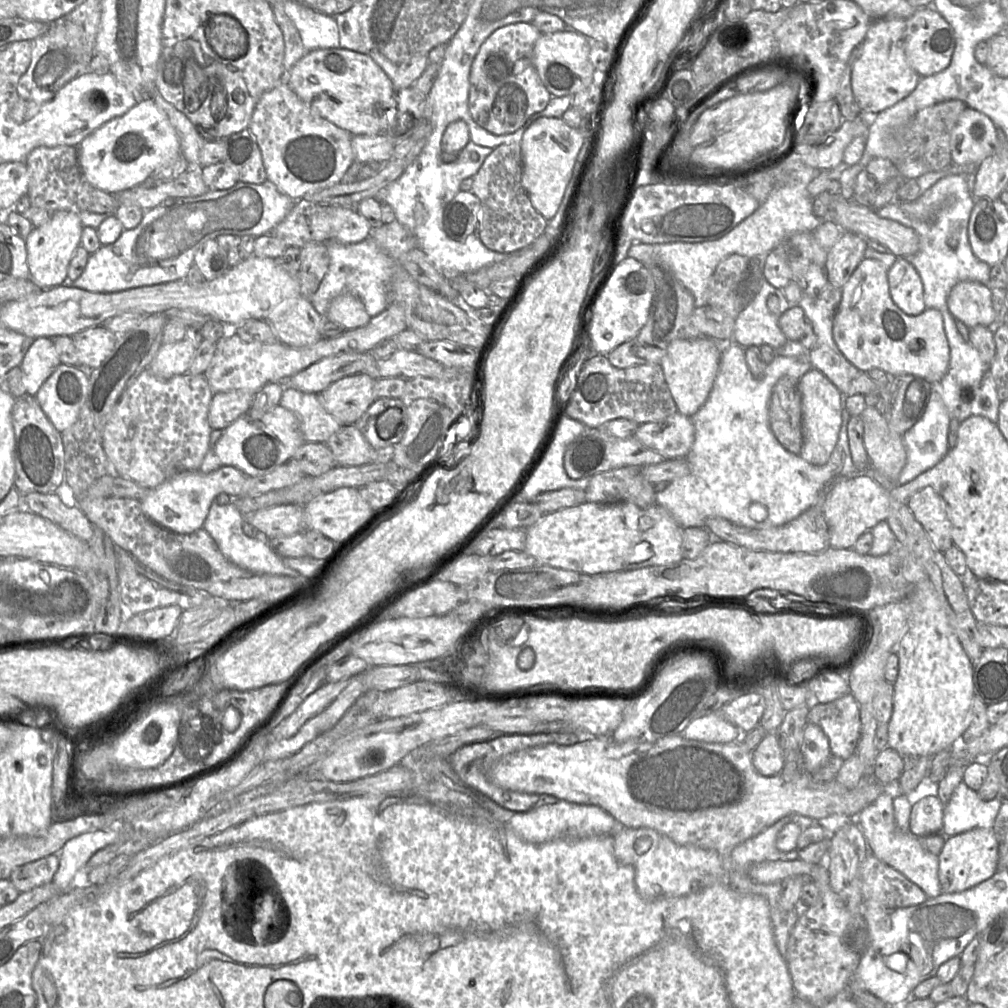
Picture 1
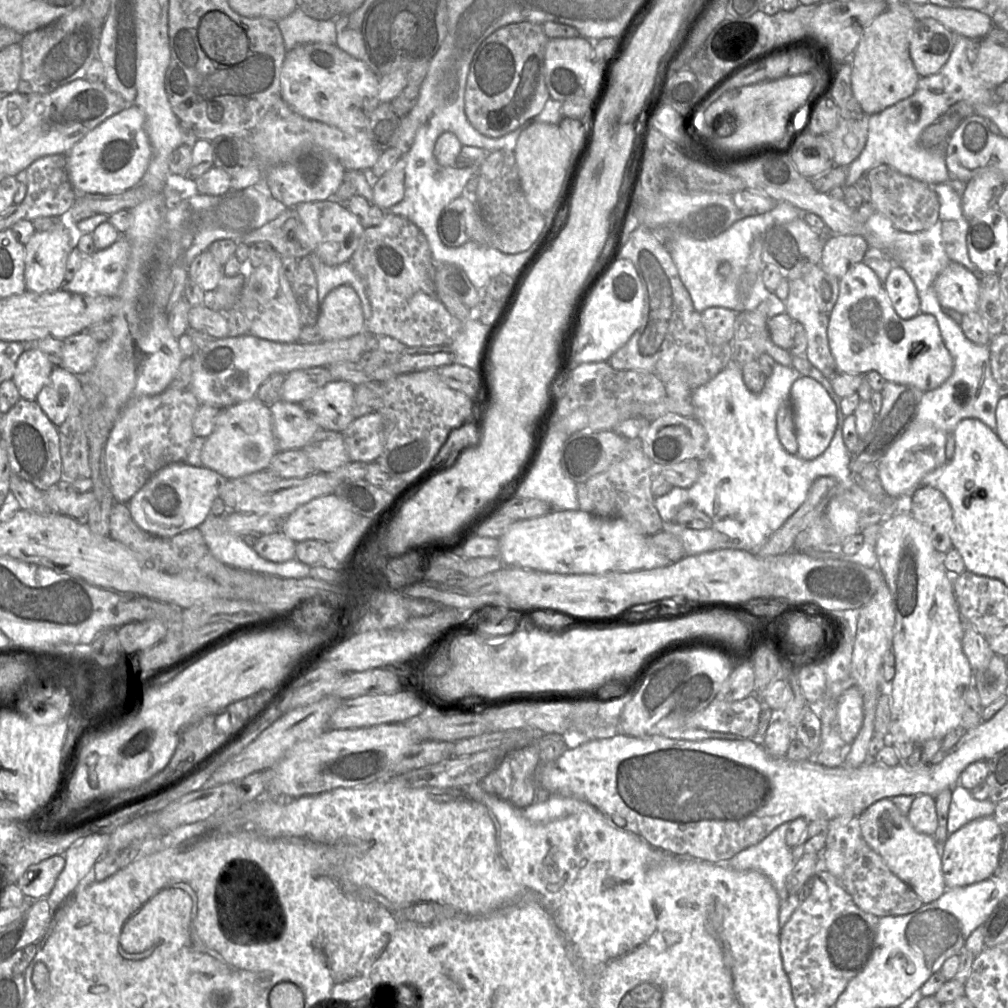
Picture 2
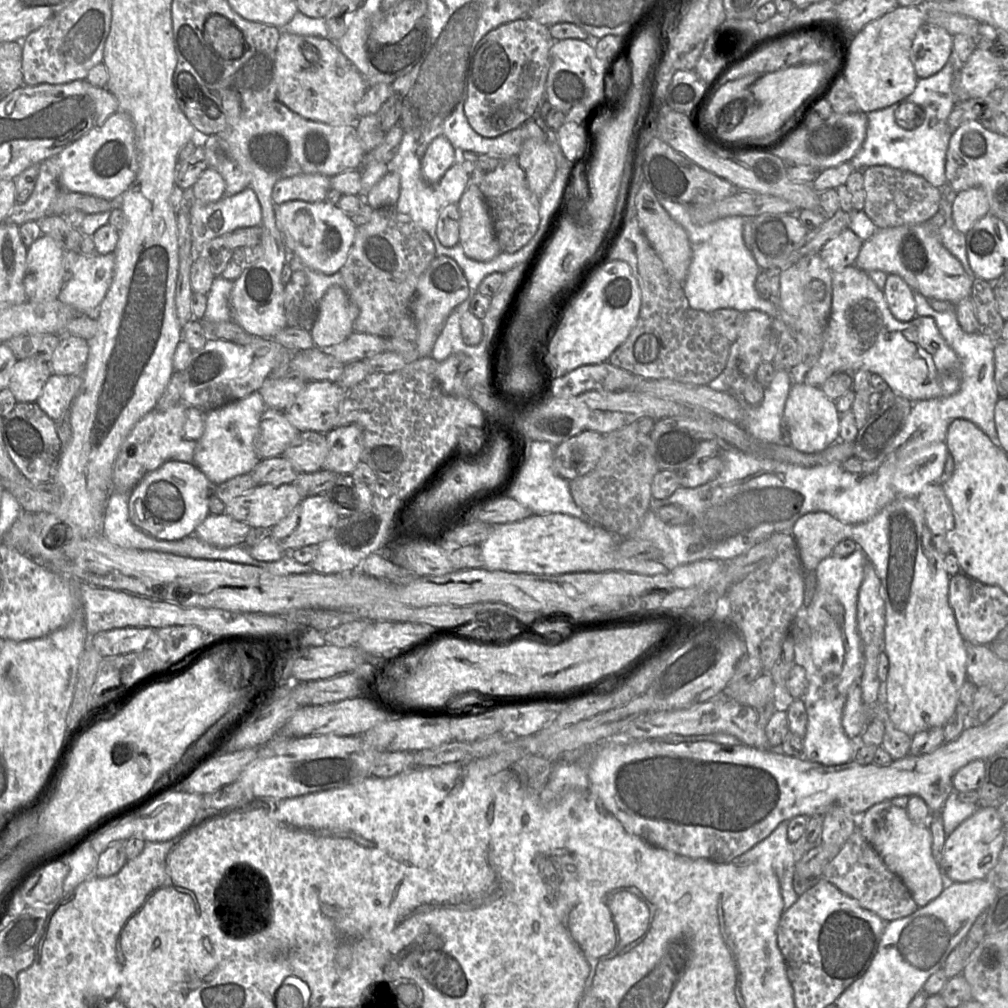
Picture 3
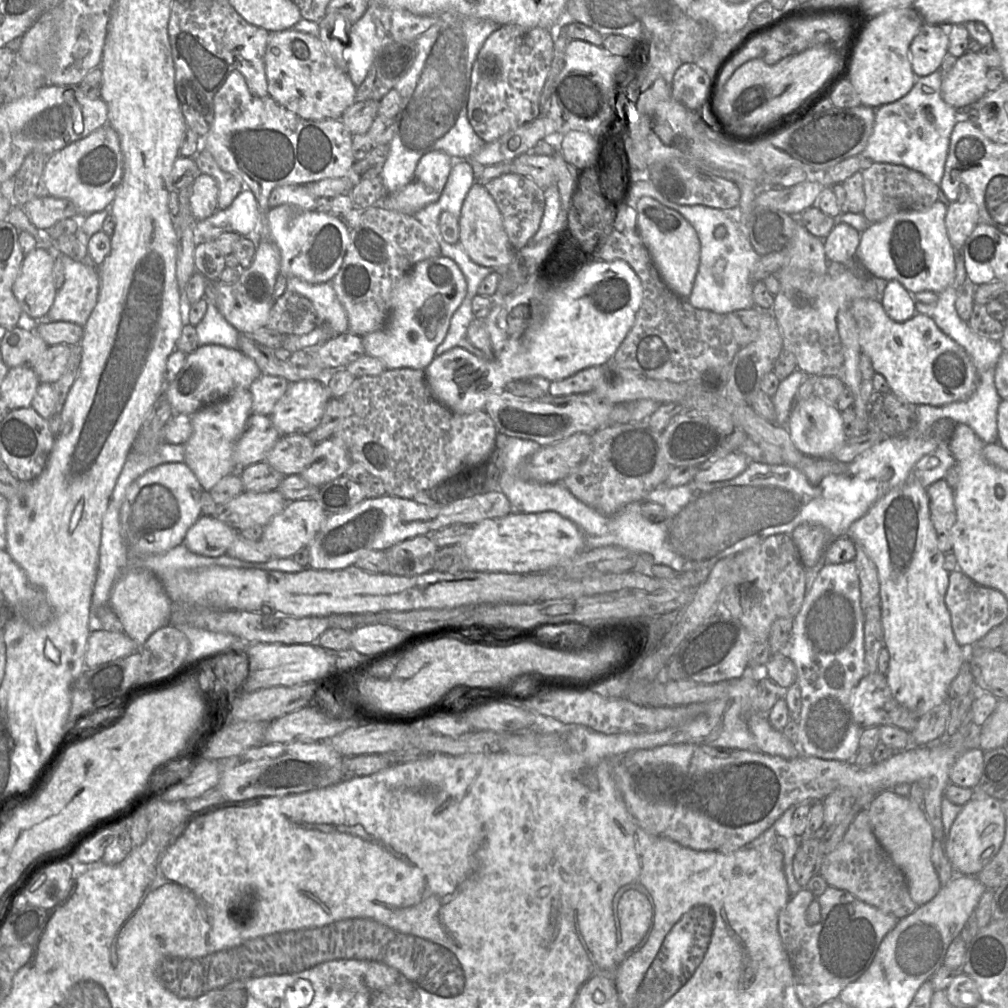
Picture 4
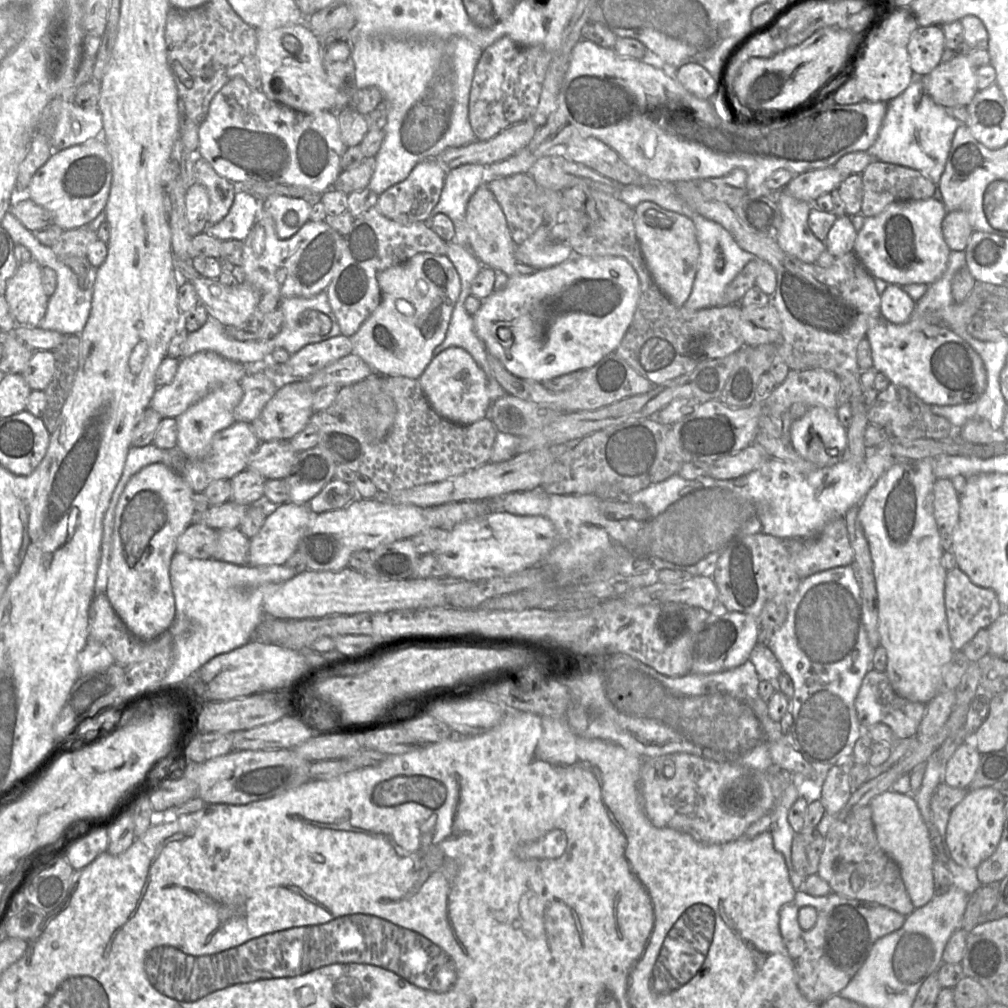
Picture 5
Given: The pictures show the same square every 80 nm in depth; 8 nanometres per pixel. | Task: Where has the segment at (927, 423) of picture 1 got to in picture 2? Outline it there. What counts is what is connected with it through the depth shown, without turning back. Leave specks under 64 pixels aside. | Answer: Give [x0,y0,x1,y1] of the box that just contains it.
[877,424,948,498]

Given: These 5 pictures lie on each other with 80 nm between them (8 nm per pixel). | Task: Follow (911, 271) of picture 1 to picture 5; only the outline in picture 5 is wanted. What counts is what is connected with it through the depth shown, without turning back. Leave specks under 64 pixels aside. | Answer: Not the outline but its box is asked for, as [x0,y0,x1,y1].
[881,284,916,324]

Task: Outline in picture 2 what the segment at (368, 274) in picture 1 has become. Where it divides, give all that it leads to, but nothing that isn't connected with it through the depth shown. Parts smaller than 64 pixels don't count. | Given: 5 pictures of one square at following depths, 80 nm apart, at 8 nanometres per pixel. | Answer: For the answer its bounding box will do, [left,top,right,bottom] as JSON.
[309,255,371,325]

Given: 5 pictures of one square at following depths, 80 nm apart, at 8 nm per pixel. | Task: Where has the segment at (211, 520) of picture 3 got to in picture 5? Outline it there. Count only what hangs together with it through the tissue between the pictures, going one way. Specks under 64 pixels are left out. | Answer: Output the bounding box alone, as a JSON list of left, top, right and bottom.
[176,522,219,558]

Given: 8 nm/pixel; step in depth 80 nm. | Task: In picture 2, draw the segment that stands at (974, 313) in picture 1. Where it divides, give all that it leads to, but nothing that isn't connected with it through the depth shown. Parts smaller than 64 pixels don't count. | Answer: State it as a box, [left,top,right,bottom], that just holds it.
[934,263,979,315]

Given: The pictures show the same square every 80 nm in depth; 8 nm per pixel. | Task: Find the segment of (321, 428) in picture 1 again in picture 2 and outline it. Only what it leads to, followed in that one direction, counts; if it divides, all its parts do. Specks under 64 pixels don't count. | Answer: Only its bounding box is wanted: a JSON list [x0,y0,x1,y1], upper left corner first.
[269,399,320,451]

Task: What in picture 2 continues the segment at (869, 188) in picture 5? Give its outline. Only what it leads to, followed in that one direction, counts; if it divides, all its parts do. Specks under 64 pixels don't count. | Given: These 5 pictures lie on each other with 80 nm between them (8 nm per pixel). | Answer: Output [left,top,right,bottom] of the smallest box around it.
[866,164,940,232]

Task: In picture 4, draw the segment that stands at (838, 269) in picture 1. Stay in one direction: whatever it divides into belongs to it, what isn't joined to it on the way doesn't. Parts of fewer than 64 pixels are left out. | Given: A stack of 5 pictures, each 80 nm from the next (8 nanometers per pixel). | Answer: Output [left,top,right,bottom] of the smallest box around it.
[824,221,861,263]

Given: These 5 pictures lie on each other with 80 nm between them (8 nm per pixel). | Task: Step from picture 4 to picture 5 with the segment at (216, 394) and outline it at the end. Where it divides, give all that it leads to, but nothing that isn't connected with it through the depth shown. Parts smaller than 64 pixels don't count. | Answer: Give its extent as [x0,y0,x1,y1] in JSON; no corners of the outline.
[149,351,248,418]

